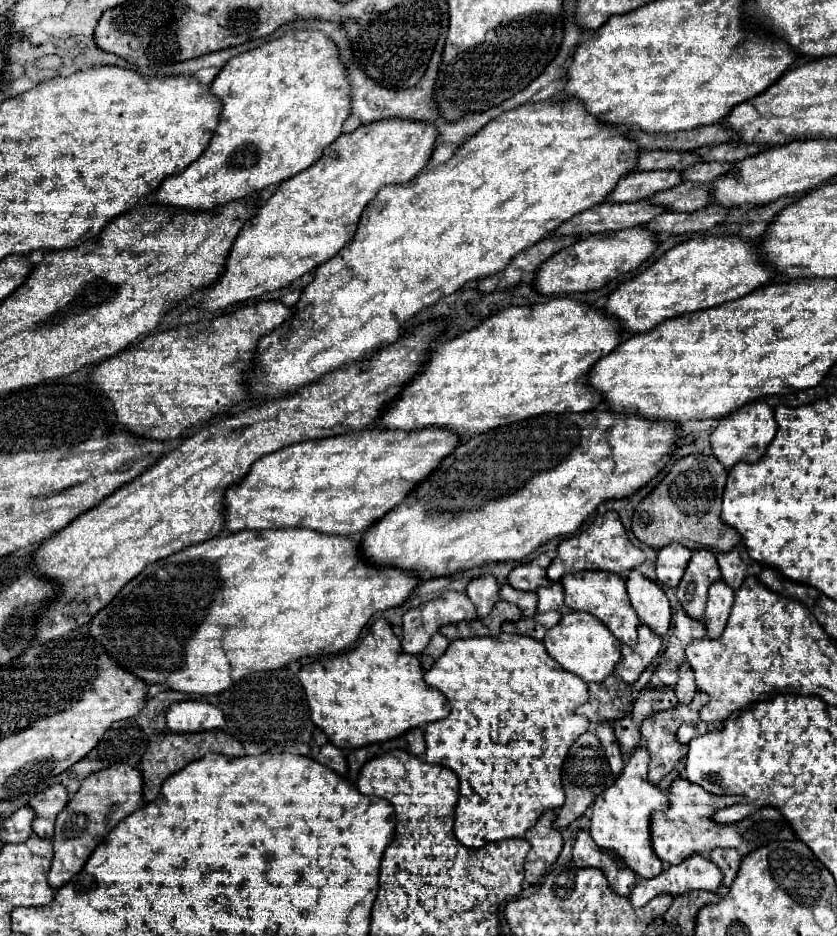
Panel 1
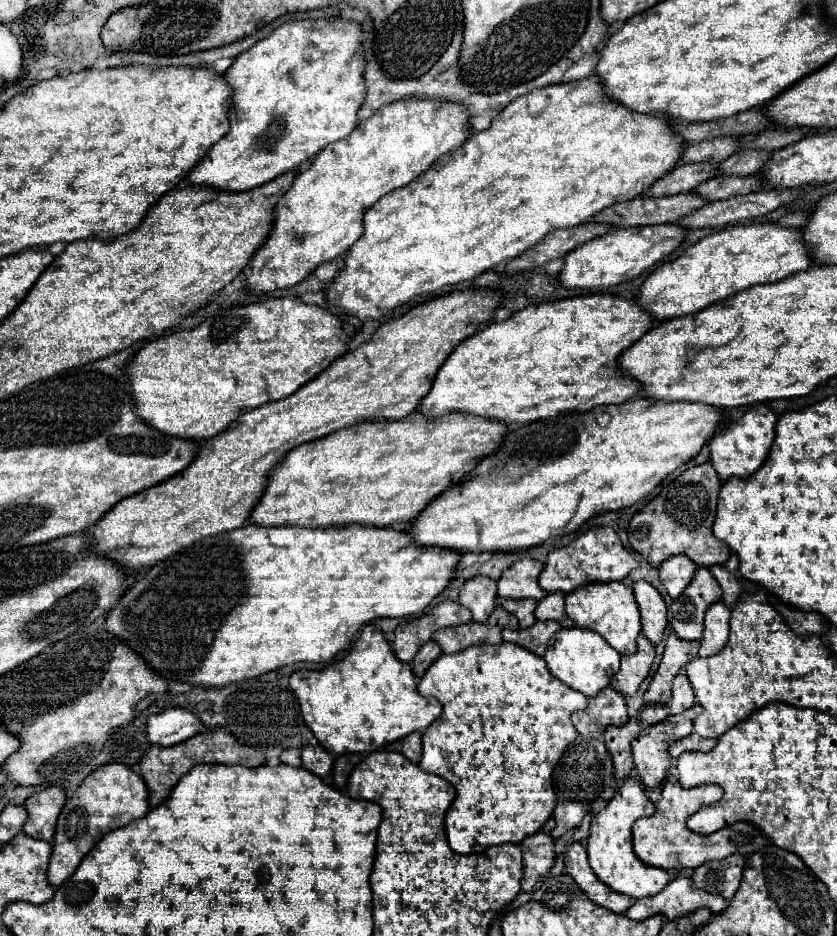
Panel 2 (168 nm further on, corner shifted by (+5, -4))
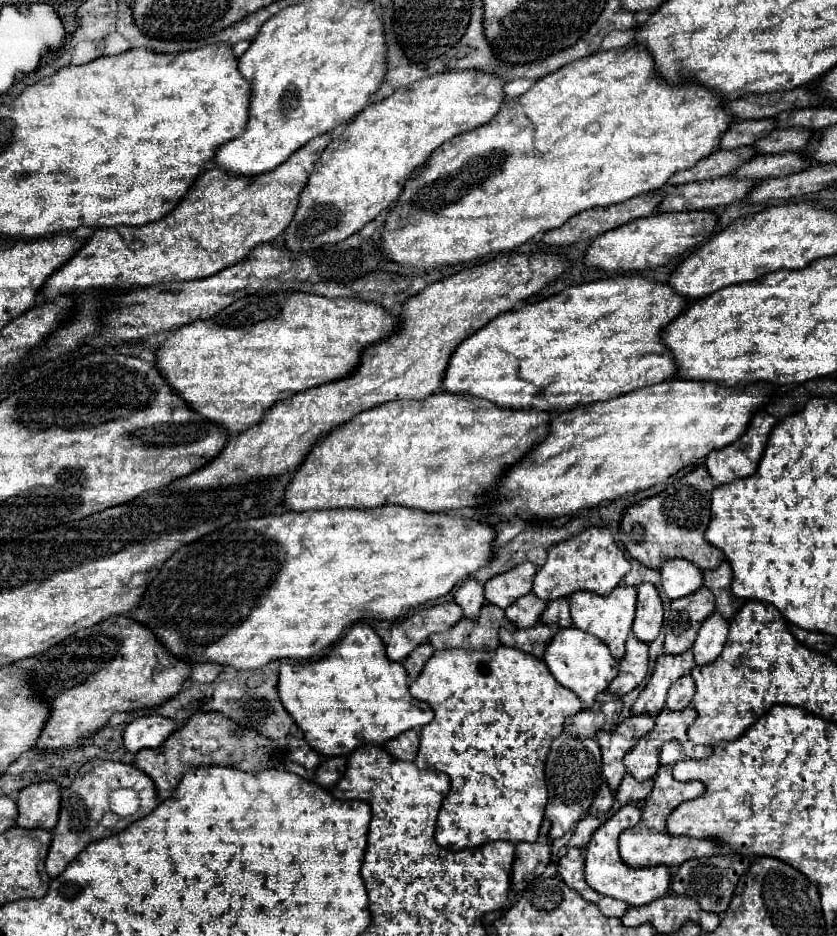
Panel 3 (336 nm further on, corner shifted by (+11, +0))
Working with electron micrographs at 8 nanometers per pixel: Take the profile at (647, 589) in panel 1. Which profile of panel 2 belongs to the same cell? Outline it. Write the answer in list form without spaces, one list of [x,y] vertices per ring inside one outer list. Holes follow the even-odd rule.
[[[647,581],[633,583],[635,601],[641,613],[641,631],[651,643],[659,643],[663,639],[667,627],[667,607],[659,591]]]

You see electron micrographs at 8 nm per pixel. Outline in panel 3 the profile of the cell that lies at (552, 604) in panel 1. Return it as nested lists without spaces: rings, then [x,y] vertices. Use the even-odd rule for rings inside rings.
[[[553,599],[547,603],[545,613],[541,615],[541,623],[545,625],[559,625],[559,627],[571,627],[571,615],[569,615],[569,599]]]

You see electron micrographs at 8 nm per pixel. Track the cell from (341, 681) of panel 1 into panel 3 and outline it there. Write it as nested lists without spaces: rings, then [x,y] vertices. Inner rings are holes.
[[[355,623],[345,637],[327,653],[327,657],[309,663],[281,663],[279,667],[279,699],[297,727],[303,731],[305,741],[327,757],[347,757],[365,743],[385,743],[409,729],[421,729],[433,721],[429,705],[415,701],[409,693],[407,673],[401,663],[391,663],[385,655],[385,645],[369,623]]]

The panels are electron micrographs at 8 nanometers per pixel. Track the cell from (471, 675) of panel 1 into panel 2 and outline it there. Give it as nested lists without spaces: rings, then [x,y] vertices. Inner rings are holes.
[[[505,641],[499,643],[499,645],[493,645],[493,647],[491,645],[473,645],[473,647],[467,647],[459,653],[451,653],[451,655],[443,653],[437,661],[433,661],[433,665],[427,669],[427,673],[419,681],[419,693],[421,695],[435,695],[443,705],[441,717],[435,723],[431,723],[423,733],[423,757],[419,761],[419,767],[427,773],[435,773],[435,775],[447,779],[457,789],[457,799],[451,803],[451,807],[447,811],[447,817],[445,817],[445,831],[447,831],[449,847],[455,853],[469,855],[469,853],[481,853],[491,845],[521,843],[527,835],[537,833],[541,829],[541,825],[553,815],[553,809],[555,809],[555,791],[553,791],[553,785],[551,785],[553,769],[555,769],[559,757],[563,755],[563,751],[567,749],[567,745],[571,741],[575,741],[575,737],[577,737],[577,731],[571,723],[571,713],[579,711],[579,709],[585,709],[587,707],[587,697],[583,693],[559,683],[555,677],[551,677],[545,661],[539,655],[529,653],[521,645],[505,643]]]

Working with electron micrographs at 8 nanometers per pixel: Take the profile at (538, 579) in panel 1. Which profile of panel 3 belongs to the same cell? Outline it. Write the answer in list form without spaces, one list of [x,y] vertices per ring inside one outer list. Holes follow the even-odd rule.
[[[527,561],[517,565],[509,573],[501,573],[489,579],[485,583],[485,599],[501,609],[507,609],[519,597],[531,593],[535,571],[537,571],[535,565]]]

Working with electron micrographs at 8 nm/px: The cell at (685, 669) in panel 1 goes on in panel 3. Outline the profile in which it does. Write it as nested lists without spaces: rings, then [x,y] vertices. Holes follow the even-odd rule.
[[[691,675],[679,677],[679,679],[669,687],[667,707],[669,707],[671,711],[681,711],[681,709],[685,709],[685,707],[691,705],[693,695],[695,695],[695,681],[693,681],[693,677],[691,677]]]

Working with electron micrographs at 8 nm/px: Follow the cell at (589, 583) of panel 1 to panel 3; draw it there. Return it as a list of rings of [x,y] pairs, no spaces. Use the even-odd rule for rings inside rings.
[[[629,585],[615,587],[611,591],[611,595],[607,595],[607,597],[601,597],[601,595],[591,593],[591,591],[577,591],[569,597],[573,625],[585,633],[599,637],[609,647],[611,655],[619,661],[625,655],[625,639],[631,633],[631,625],[633,625],[635,601],[637,601],[635,597],[637,597],[637,589],[629,587]]]

